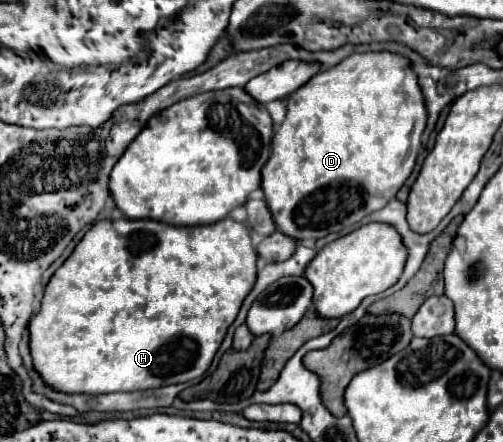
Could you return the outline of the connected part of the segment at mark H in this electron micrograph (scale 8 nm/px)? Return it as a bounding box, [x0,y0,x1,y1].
[29,217,259,395]

